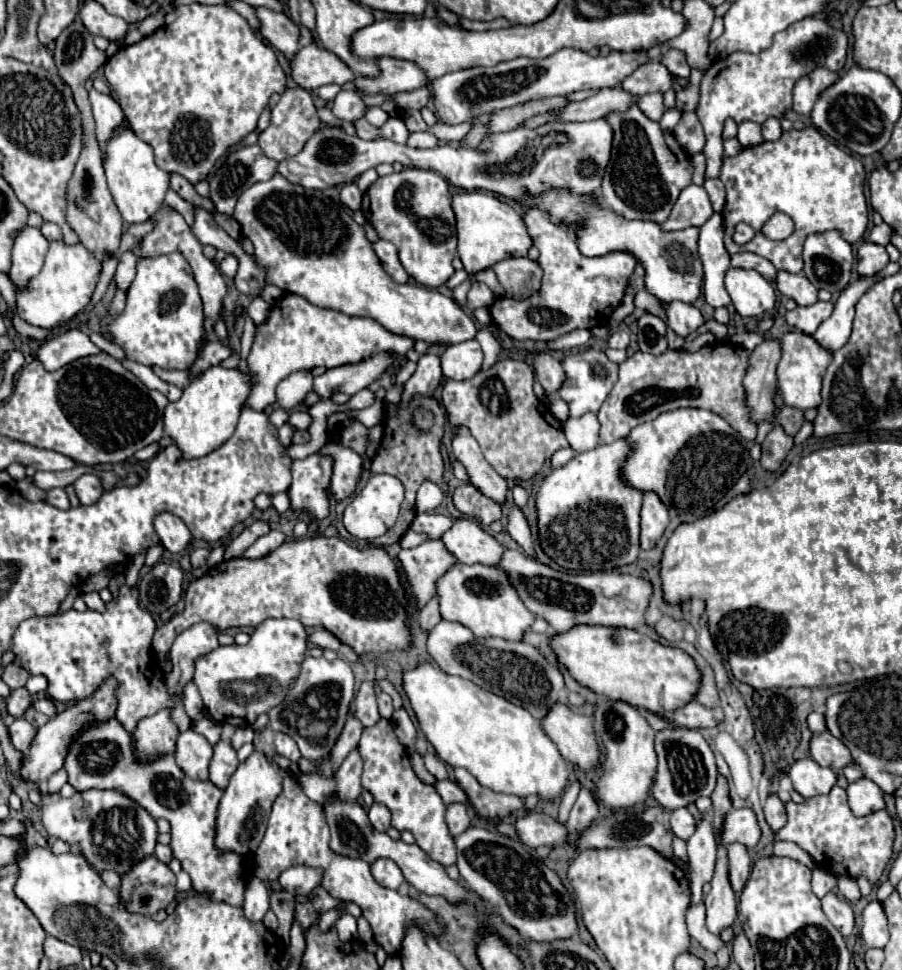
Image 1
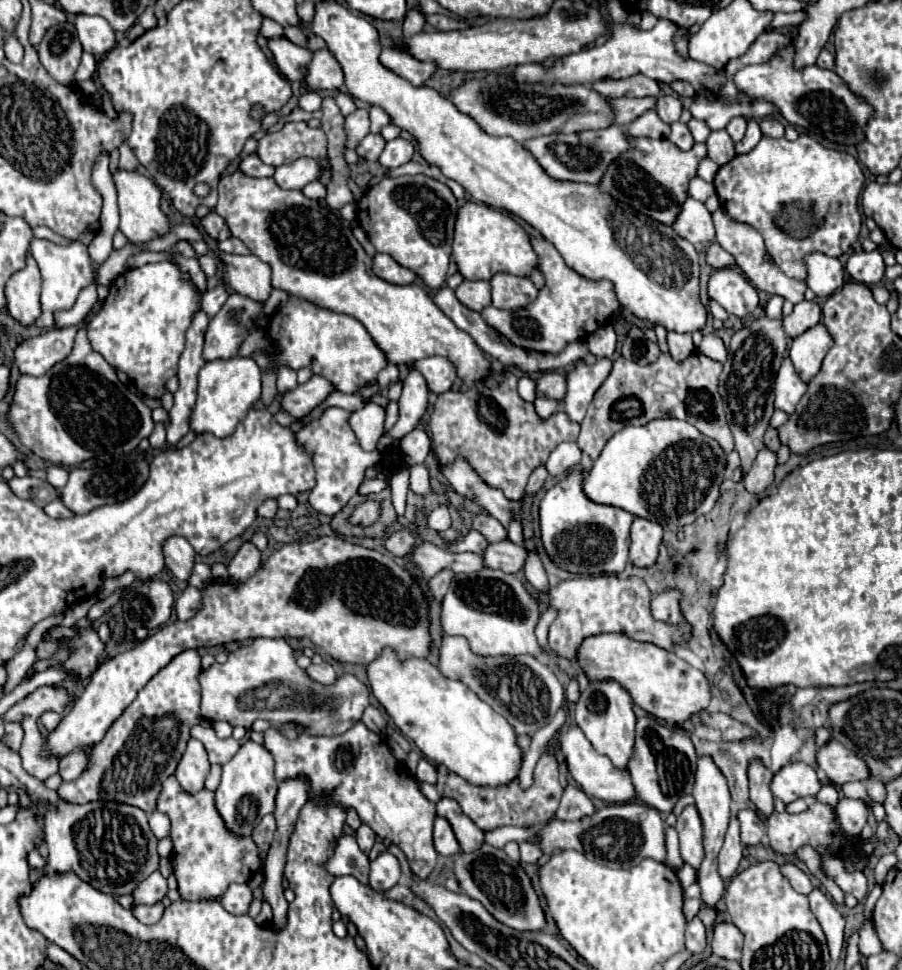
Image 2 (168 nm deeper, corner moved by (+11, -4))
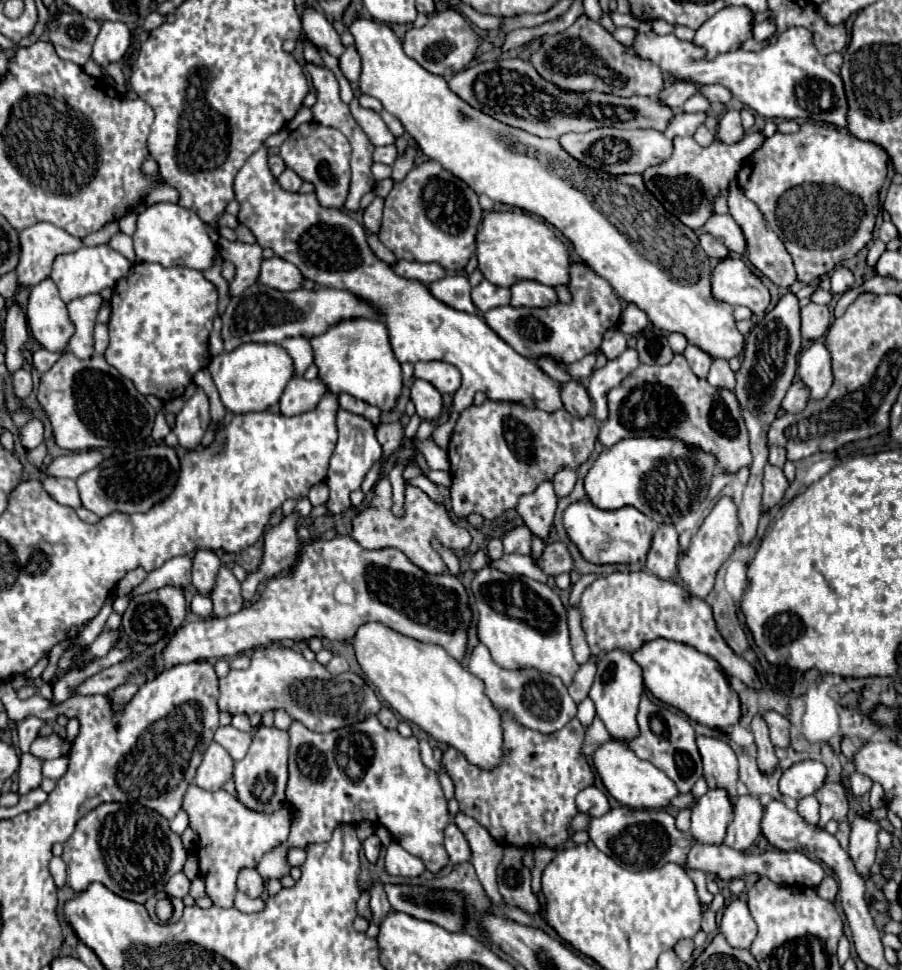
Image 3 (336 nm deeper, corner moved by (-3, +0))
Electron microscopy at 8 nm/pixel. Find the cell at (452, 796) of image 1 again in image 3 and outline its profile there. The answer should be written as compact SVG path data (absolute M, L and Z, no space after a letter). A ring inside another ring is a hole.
M458 811L454 815L454 823L458 825L458 829L464 833L464 837L470 843L472 865L478 873L478 879L480 879L486 895L494 903L500 903L502 897L498 895L498 889L496 889L496 865L502 859L504 845L498 843L496 839L492 839L492 835L488 833L486 827L482 827L474 817L470 817L462 811Z

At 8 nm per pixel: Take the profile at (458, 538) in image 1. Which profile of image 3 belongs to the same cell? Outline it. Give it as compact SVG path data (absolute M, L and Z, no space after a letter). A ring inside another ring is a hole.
M546 543L542 555L538 559L532 559L546 575L560 575L572 571L572 557L564 543Z

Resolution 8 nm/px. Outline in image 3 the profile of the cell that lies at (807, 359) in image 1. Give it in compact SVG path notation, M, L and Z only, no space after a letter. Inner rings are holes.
M798 379L798 381L794 381L792 387L788 389L788 393L786 393L784 401L782 401L782 407L784 407L784 411L788 411L788 413L798 413L798 411L802 411L802 409L806 407L808 397L810 397L810 389Z

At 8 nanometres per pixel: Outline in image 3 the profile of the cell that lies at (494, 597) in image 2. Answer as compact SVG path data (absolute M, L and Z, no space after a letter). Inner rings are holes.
M484 567L478 571L472 579L472 595L478 609L478 639L484 643L492 655L492 659L500 667L516 669L516 667L540 667L540 671L548 671L560 679L564 679L566 685L572 683L574 673L578 671L578 663L572 657L570 649L570 637L568 637L568 621L566 621L566 609L560 601L560 597L540 581L534 581L526 575L506 575L502 571Z

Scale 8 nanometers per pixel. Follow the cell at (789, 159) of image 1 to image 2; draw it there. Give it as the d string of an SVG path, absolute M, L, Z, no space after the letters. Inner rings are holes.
M800 135L796 141L788 141L788 139L772 139L772 137L762 137L760 143L750 151L750 153L744 153L744 155L736 155L730 163L722 165L716 173L716 179L714 179L714 187L716 187L716 193L718 193L718 199L720 199L720 205L724 211L728 211L736 221L744 221L744 223L750 223L752 227L756 227L762 237L764 237L764 243L766 243L766 249L770 253L770 257L774 259L774 263L788 275L788 277L794 277L794 279L806 279L806 255L810 255L810 251L818 251L818 253L824 253L824 255L830 255L830 257L840 257L842 253L846 253L852 243L858 239L858 233L860 233L860 227L862 227L862 215L858 211L858 195L864 187L864 173L858 165L858 161L850 155L850 153L844 153L844 151L836 151L836 149L828 149L824 147L822 143L818 143L814 137L810 135ZM832 205L838 205L838 211L836 213L830 213L830 207Z

